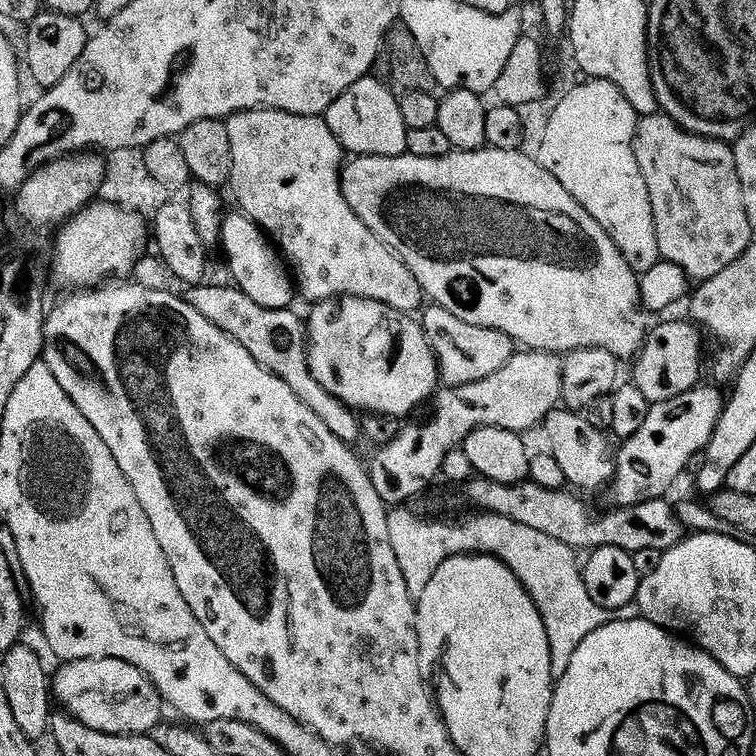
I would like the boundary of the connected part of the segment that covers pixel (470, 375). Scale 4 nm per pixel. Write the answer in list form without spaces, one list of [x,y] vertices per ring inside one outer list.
[[[429,303],[427,307],[423,309],[424,316],[419,317],[420,326],[424,329],[424,337],[427,338],[428,345],[436,356],[439,379],[445,385],[486,378],[486,374],[494,374],[498,366],[502,366],[512,357],[514,341],[502,330],[462,322],[462,318],[457,318],[456,315],[450,314],[450,310],[437,304]]]

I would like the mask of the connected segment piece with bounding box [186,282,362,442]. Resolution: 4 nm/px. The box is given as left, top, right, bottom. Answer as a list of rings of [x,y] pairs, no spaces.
[[[208,283],[194,284],[187,289],[188,304],[194,306],[194,310],[202,314],[202,318],[210,318],[210,322],[214,322],[218,330],[230,334],[230,338],[239,342],[250,353],[250,358],[258,362],[258,366],[266,366],[270,374],[282,378],[282,382],[286,382],[286,386],[290,386],[290,390],[294,390],[294,394],[298,394],[298,398],[302,398],[302,402],[306,402],[306,406],[310,406],[310,410],[314,410],[314,414],[318,414],[318,418],[326,422],[330,434],[345,442],[353,442],[352,440],[356,439],[359,441],[362,433],[357,413],[347,408],[338,398],[334,398],[334,394],[318,386],[314,374],[310,374],[305,321],[301,317],[299,320],[292,313],[291,307],[258,306],[254,298],[246,298],[246,294],[242,294],[242,290],[231,283]]]

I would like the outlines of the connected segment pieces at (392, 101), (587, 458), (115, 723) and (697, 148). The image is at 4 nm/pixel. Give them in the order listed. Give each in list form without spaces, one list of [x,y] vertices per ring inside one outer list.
[[[369,74],[351,83],[334,100],[327,110],[322,114],[322,119],[326,121],[327,128],[336,138],[341,147],[353,155],[368,156],[397,156],[405,153],[406,132],[405,122],[402,121],[402,112],[397,95],[385,86],[375,75]]]
[[[562,406],[552,409],[543,421],[520,432],[519,437],[528,458],[542,452],[555,453],[556,439],[560,440],[558,450],[564,457],[565,479],[571,485],[574,483],[582,488],[601,489],[612,479],[615,455],[612,445],[608,442],[609,437],[601,429],[594,427],[585,415],[573,409]]]
[[[122,658],[65,660],[50,676],[51,699],[78,722],[106,734],[139,736],[151,733],[160,720],[162,701],[154,682],[138,666]]]
[[[657,110],[637,119],[636,132],[632,135],[632,153],[642,174],[642,182],[646,184],[654,234],[663,259],[674,262],[689,278],[699,282],[718,274],[722,266],[730,266],[730,262],[746,250],[754,233],[742,206],[742,186],[738,182],[731,143],[679,128],[670,117]]]

